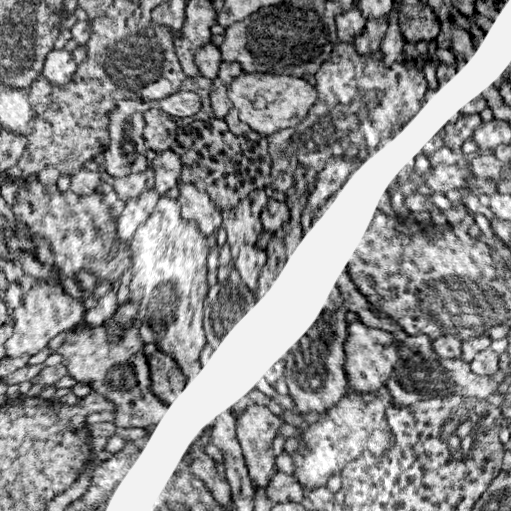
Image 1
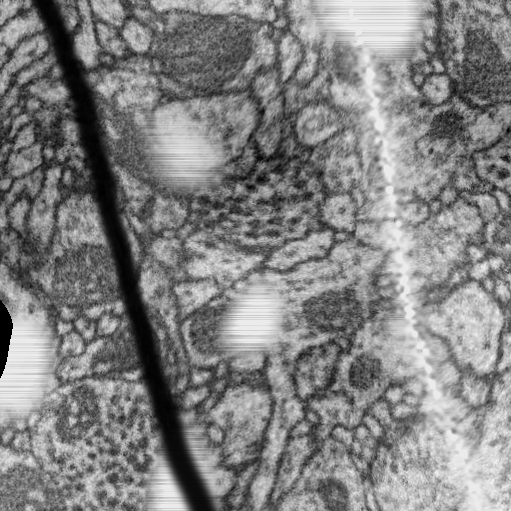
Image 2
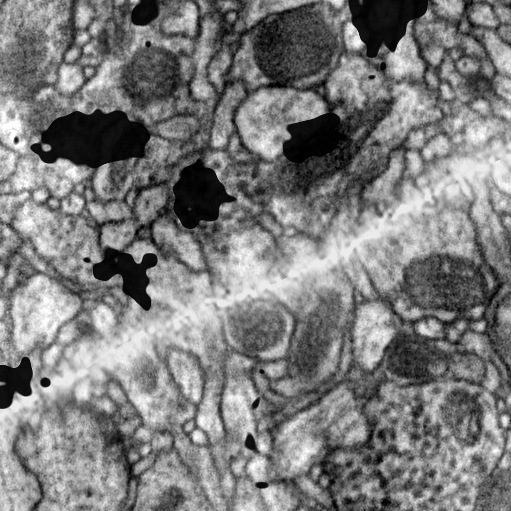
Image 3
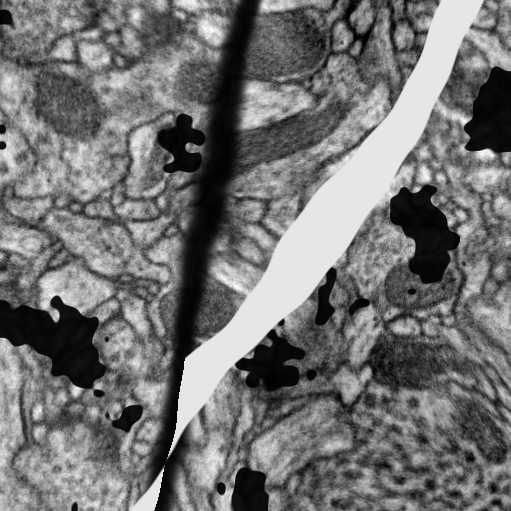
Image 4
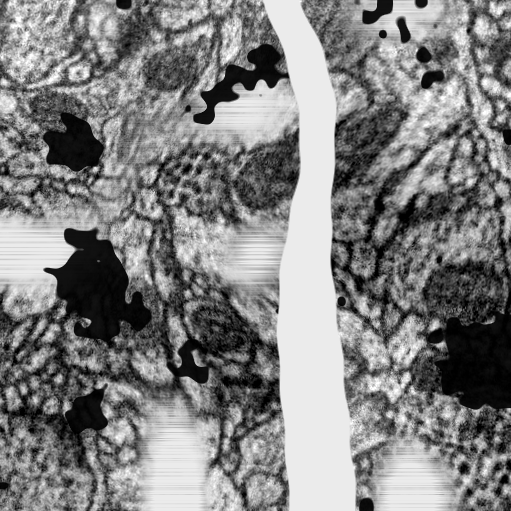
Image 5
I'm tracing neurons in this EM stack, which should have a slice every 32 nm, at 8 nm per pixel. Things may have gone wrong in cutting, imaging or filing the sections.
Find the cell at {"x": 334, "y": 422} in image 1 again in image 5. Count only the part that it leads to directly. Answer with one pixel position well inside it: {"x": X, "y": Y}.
{"x": 274, "y": 444}

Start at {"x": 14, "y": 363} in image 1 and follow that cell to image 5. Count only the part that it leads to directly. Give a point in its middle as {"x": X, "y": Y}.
{"x": 17, "y": 337}

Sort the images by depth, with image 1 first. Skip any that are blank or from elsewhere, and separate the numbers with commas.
1, 2, 3, 4, 5

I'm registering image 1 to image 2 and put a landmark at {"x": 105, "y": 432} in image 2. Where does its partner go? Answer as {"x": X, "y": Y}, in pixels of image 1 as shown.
{"x": 433, "y": 453}

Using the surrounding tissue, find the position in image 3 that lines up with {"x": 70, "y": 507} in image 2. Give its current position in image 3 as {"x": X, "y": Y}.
{"x": 464, "y": 510}

